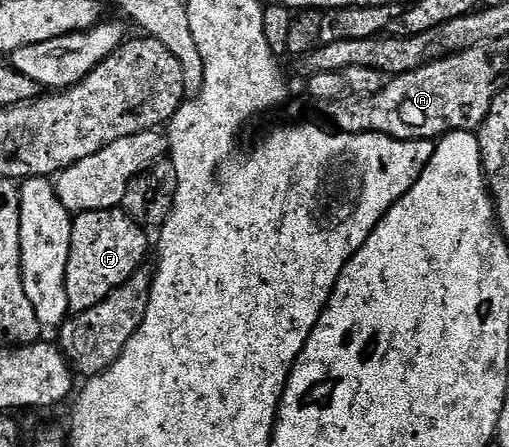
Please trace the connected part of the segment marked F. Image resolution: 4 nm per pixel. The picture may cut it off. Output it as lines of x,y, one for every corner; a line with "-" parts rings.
123,209
110,211
82,211
72,220
70,257
66,265
66,297
69,312
85,311
98,305
114,289
118,289
134,272
141,270
144,254
148,251
145,228
135,223

